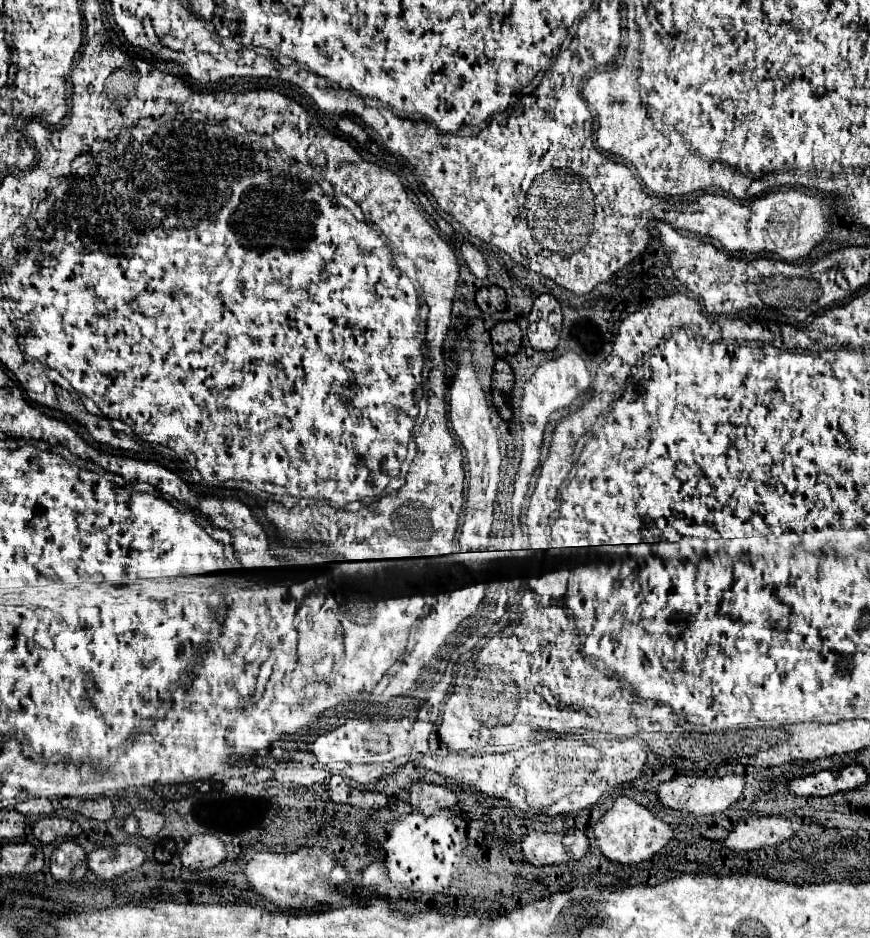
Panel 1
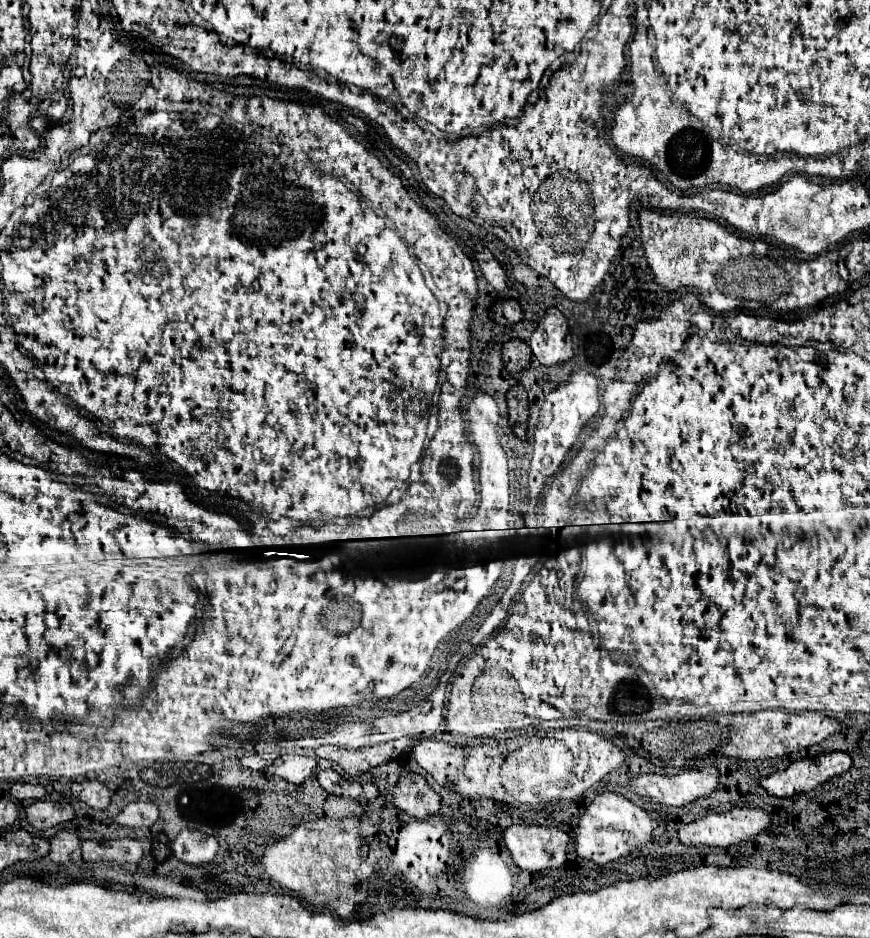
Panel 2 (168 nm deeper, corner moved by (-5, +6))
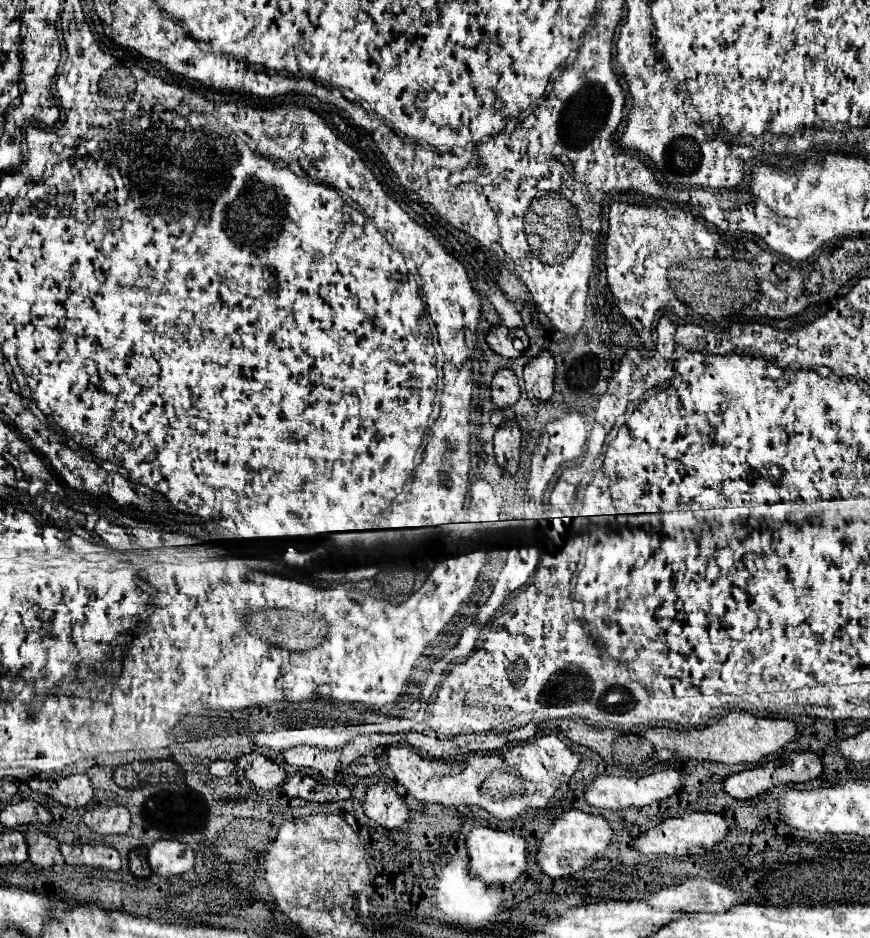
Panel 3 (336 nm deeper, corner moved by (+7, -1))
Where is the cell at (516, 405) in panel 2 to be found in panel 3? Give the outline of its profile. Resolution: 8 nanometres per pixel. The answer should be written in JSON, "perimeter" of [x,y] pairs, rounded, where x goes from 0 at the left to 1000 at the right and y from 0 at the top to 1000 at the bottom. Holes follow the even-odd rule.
{"perimeter":[[[582,450],[568,463],[568,486],[577,501],[584,505],[593,505],[595,490],[598,490],[598,467],[600,461],[595,452]]]}

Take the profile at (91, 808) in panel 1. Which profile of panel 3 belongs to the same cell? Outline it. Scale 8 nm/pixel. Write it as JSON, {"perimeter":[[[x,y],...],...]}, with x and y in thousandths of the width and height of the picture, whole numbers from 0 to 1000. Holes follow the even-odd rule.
{"perimeter":[[[80,825],[64,834],[57,849],[74,859],[94,861],[106,853],[106,836],[99,825]]]}

